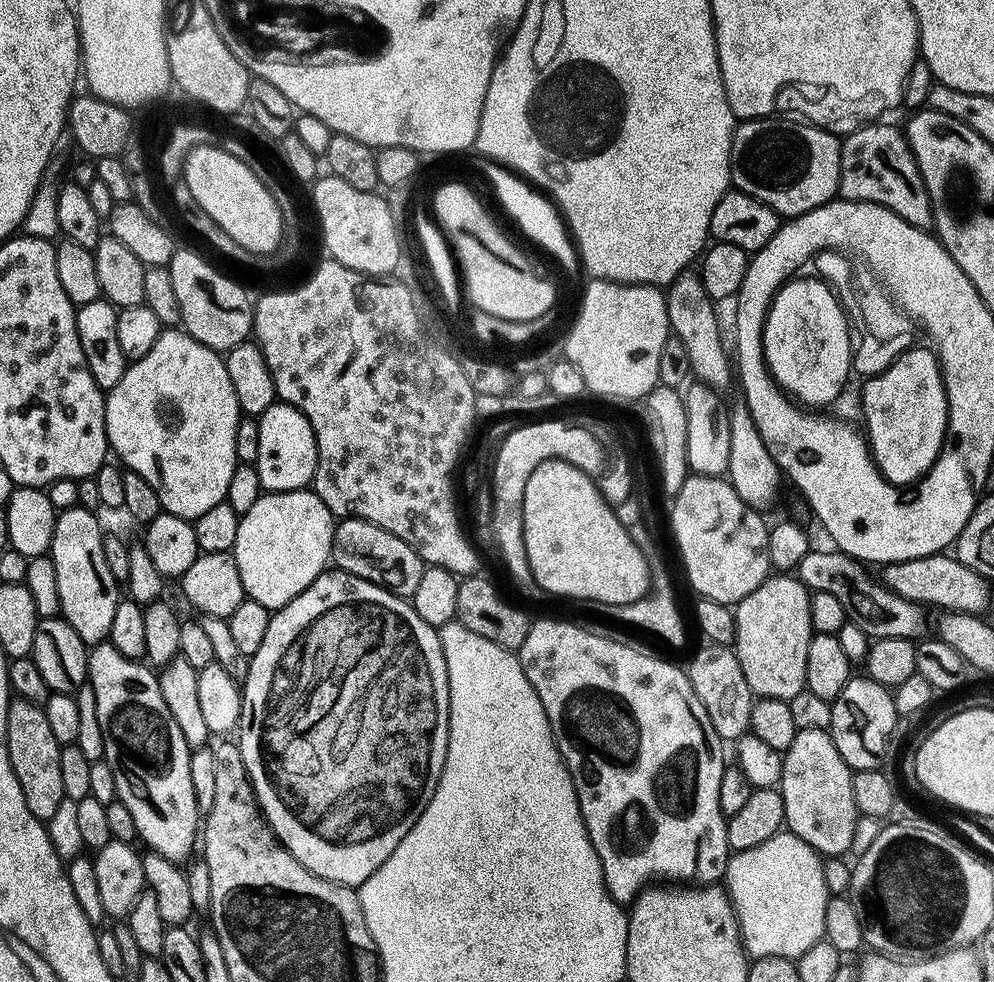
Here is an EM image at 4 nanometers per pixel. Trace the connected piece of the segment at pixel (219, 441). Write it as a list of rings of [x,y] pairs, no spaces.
[[[183,330],[161,331],[160,336],[154,342],[154,346],[150,346],[150,354],[146,354],[141,360],[131,361],[126,371],[122,374],[122,382],[118,382],[118,386],[107,389],[104,402],[104,417],[106,418],[109,449],[115,455],[116,452],[120,455],[121,461],[119,460],[119,463],[127,471],[146,478],[146,482],[150,482],[150,486],[154,486],[154,490],[158,494],[158,502],[163,511],[175,516],[181,516],[184,520],[193,521],[202,514],[206,514],[206,510],[210,510],[213,506],[225,503],[228,487],[230,486],[230,474],[234,474],[238,463],[236,451],[234,450],[234,434],[238,430],[238,422],[242,419],[242,413],[238,406],[238,398],[234,398],[234,385],[230,382],[230,374],[226,374],[224,356],[221,353],[212,348],[207,348],[206,345],[198,342],[193,336],[189,336]]]

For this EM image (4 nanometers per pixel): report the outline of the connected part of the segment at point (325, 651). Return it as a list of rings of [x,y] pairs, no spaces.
[[[339,570],[324,571],[309,588],[302,590],[302,594],[294,597],[288,605],[273,611],[271,617],[272,621],[270,622],[270,626],[266,626],[266,638],[262,638],[262,646],[258,646],[256,653],[250,657],[248,661],[248,673],[242,682],[240,722],[238,725],[238,733],[240,732],[240,736],[238,735],[238,743],[242,750],[242,762],[246,762],[246,770],[252,779],[252,785],[256,791],[256,800],[260,803],[260,811],[268,819],[268,825],[272,828],[272,833],[280,839],[280,843],[284,845],[284,849],[290,854],[294,854],[294,858],[298,858],[298,862],[302,862],[302,866],[306,866],[306,870],[310,870],[316,876],[322,877],[323,880],[329,880],[335,884],[359,886],[366,882],[366,878],[370,878],[370,874],[374,874],[374,870],[378,870],[378,866],[382,866],[382,862],[386,862],[386,858],[390,858],[390,854],[394,854],[394,846],[398,846],[398,842],[402,842],[402,838],[406,838],[410,826],[414,826],[414,822],[418,822],[418,818],[426,810],[430,798],[434,798],[434,790],[442,778],[442,770],[446,762],[446,750],[448,749],[450,686],[448,685],[448,663],[442,654],[440,634],[437,629],[431,628],[426,622],[422,622],[422,618],[418,618],[418,614],[405,597],[395,596],[395,594],[386,591],[382,586],[378,586],[374,582],[366,582],[354,574],[346,574]]]

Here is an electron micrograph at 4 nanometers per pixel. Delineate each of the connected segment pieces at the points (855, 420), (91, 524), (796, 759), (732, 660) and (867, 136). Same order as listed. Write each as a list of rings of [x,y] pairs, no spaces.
[[[904,308],[904,338],[906,338],[906,344],[892,356],[892,360],[882,368],[882,370],[876,370],[876,372],[862,372],[856,364],[856,320],[850,320],[850,358],[848,358],[848,364],[846,364],[846,372],[844,372],[844,380],[840,384],[840,388],[836,390],[836,394],[826,400],[826,402],[808,402],[804,398],[800,398],[794,390],[790,390],[788,386],[784,386],[780,382],[780,378],[768,378],[772,380],[772,388],[776,388],[776,392],[780,392],[780,396],[784,396],[784,400],[788,400],[788,404],[792,404],[792,408],[796,408],[796,412],[800,412],[800,416],[816,416],[816,420],[828,420],[828,424],[840,424],[840,428],[848,428],[848,432],[852,432],[852,436],[856,436],[856,440],[860,440],[860,444],[864,444],[865,459],[868,459],[868,464],[872,466],[876,477],[880,477],[881,483],[887,488],[892,488],[894,492],[899,492],[900,496],[908,496],[908,492],[920,492],[920,484],[924,484],[924,480],[928,480],[928,476],[932,476],[932,468],[936,468],[936,464],[940,464],[940,456],[944,456],[944,452],[948,452],[948,440],[952,440],[952,392],[948,392],[948,372],[944,372],[944,367],[939,364],[936,367],[938,372],[938,378],[940,378],[940,386],[944,388],[942,396],[944,396],[944,406],[942,410],[944,412],[944,428],[948,428],[950,432],[940,436],[940,444],[938,444],[938,456],[932,456],[932,460],[928,462],[928,466],[918,472],[914,478],[910,480],[904,480],[904,482],[898,482],[898,480],[892,480],[886,470],[882,468],[882,464],[878,463],[878,450],[874,448],[868,448],[866,444],[866,438],[864,438],[864,432],[868,432],[868,414],[866,414],[866,402],[864,402],[864,396],[866,396],[866,388],[870,382],[874,380],[882,380],[904,356],[912,354],[912,352],[924,352],[928,350],[930,358],[940,361],[940,344],[935,344],[932,340],[927,340],[928,337],[928,324],[924,324],[924,320],[920,320],[920,316],[916,316],[916,312],[912,312],[912,308]]]
[[[79,506],[66,508],[56,517],[54,534],[47,550],[47,555],[52,557],[54,578],[58,578],[60,616],[78,632],[82,642],[88,646],[103,644],[109,639],[115,608],[118,607],[122,599],[121,585],[116,580],[114,574],[110,572],[110,567],[108,567],[106,562],[106,554],[103,553],[105,537],[106,535],[99,528],[98,518],[93,509],[81,508]]]
[[[799,730],[782,756],[784,765],[778,789],[785,802],[784,823],[821,857],[840,856],[856,836],[858,813],[852,785],[853,769],[838,754],[831,731]]]
[[[708,644],[703,646],[692,656],[692,661],[686,664],[688,681],[698,694],[698,702],[702,702],[702,707],[706,709],[706,715],[710,717],[710,726],[714,726],[714,734],[725,742],[735,742],[741,740],[743,736],[750,732],[750,710],[754,703],[754,697],[750,686],[746,682],[746,674],[742,674],[742,662],[738,662],[735,651],[727,644]]]
[[[869,122],[843,137],[840,146],[840,190],[845,200],[861,200],[888,208],[910,226],[927,229],[932,224],[930,194],[922,182],[918,162],[907,135],[892,124]]]

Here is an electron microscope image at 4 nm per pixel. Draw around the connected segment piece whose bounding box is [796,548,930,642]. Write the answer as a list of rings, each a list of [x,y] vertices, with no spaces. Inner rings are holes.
[[[817,550],[809,551],[796,569],[797,579],[800,579],[809,591],[822,592],[834,595],[834,598],[841,602],[848,614],[851,623],[859,626],[868,635],[869,639],[880,639],[882,637],[902,637],[913,642],[919,641],[929,631],[930,620],[924,617],[925,609],[914,601],[906,600],[893,591],[887,589],[875,577],[868,574],[869,569],[861,562],[848,556],[839,550]]]

